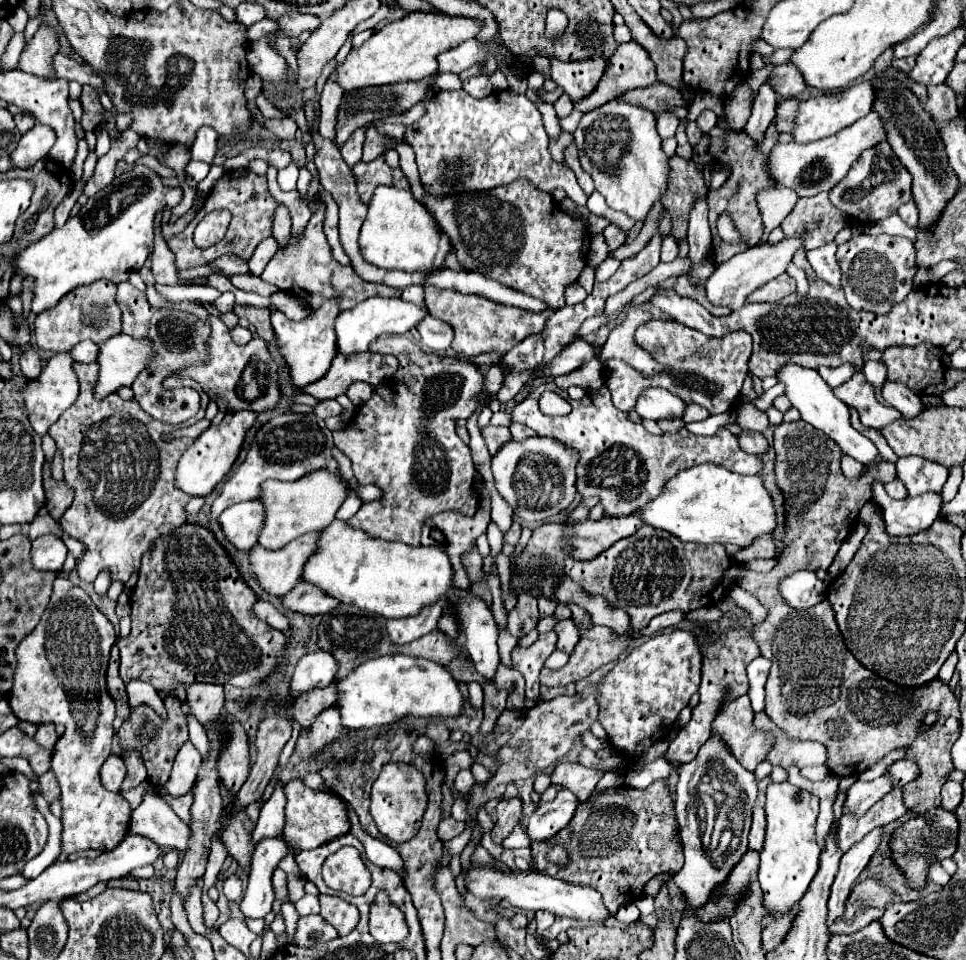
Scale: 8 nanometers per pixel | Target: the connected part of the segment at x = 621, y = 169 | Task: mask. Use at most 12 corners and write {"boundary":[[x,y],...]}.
{"boundary":[[621,100],[573,136],[607,206],[645,222],[667,192],[655,114]]}

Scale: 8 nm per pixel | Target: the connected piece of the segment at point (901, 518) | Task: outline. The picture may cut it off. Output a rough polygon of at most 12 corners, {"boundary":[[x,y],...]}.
{"boundary":[[881,482],[873,502],[883,508],[887,532],[927,530],[941,512],[941,494],[891,500]]}

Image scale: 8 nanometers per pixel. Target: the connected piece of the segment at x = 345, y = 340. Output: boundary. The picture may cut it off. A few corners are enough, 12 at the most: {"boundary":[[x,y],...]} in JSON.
{"boundary":[[369,298],[339,314],[341,354],[407,334],[429,316],[401,298]]}

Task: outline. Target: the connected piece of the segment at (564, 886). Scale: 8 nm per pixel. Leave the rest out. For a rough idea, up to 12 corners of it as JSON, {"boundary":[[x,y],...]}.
{"boundary":[[469,866],[465,886],[531,912],[581,922],[611,918],[595,888]]}

